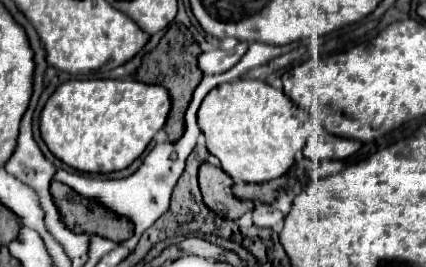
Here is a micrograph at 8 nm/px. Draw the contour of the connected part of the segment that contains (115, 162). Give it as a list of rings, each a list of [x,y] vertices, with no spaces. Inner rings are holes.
[[[67,80],[49,96],[39,116],[41,138],[67,166],[87,174],[109,174],[127,168],[143,154],[171,110],[163,86],[137,80]]]

